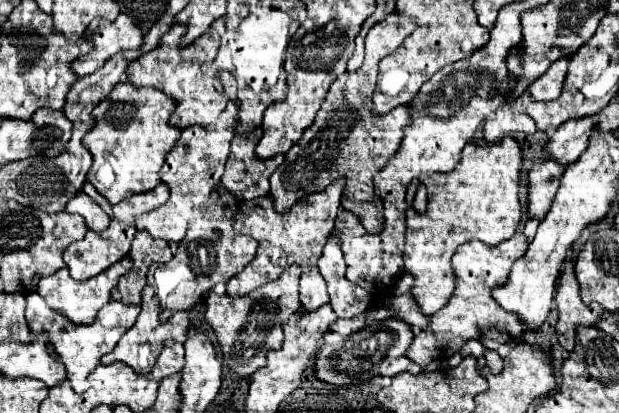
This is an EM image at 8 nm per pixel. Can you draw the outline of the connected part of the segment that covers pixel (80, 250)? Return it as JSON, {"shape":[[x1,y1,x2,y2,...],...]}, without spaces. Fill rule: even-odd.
{"shape":[[159,184,159,188,151,190,151,192,145,192,145,194,135,194,127,200,123,200,121,204,113,206,113,212,115,216,111,218,107,230,103,232,93,232,93,230,87,230,85,238,81,242,73,242,69,244,69,248,65,248,65,264,69,266,71,270,71,276,75,280,89,280,93,276,97,276,99,272,107,270,109,266,113,266,115,262,119,262,121,258,125,258,129,254,129,248,131,248,131,242,137,234,137,228,135,228,135,216,137,214,143,214,143,212,151,212,159,206,163,206,169,198,169,188,165,184]]}

